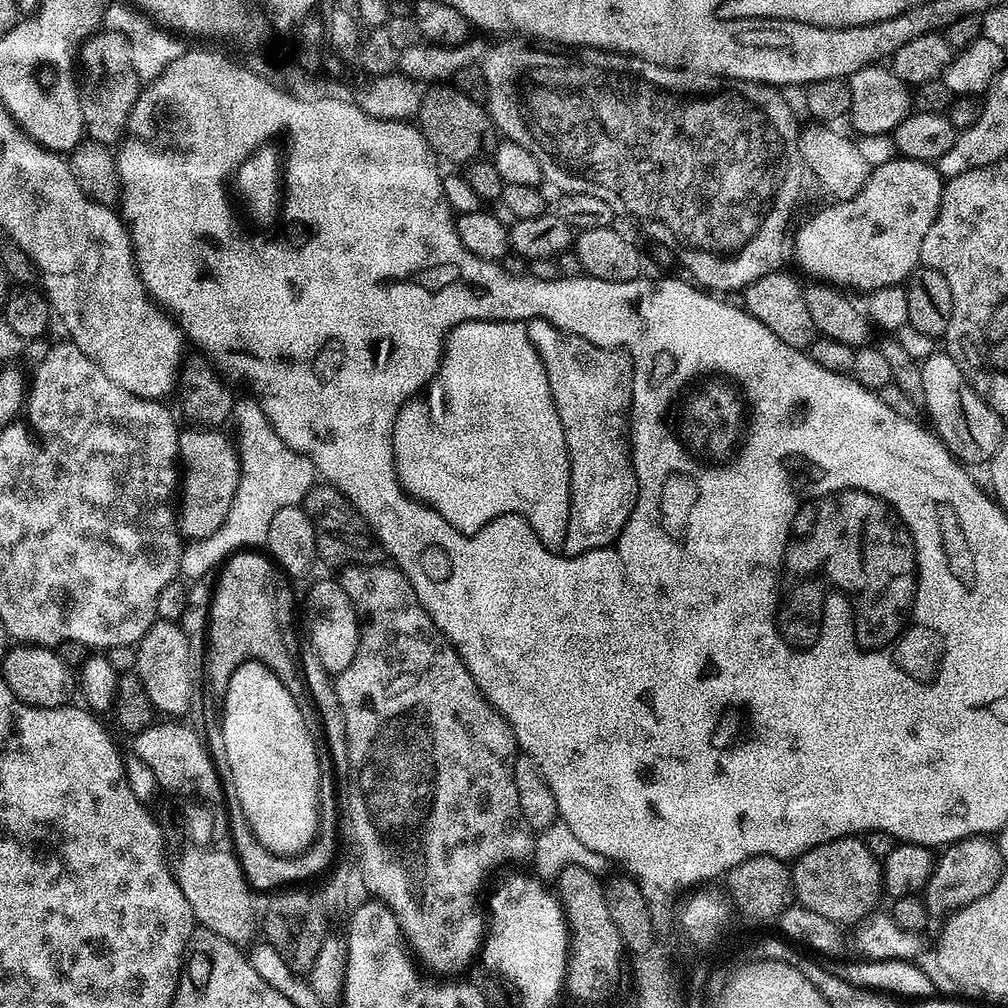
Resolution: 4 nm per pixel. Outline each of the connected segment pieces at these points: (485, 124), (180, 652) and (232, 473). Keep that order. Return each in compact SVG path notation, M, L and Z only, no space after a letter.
M436 86L425 91L418 113L418 127L433 152L443 159L445 156L448 160L471 162L483 153L480 152L483 148L491 150L498 143L496 125L487 107L479 100L466 98L466 94L459 92L455 86Z
M157 619L150 626L139 644L135 645L136 667L142 686L146 686L146 694L150 698L153 709L157 713L165 712L165 717L180 718L192 704L192 670L194 664L190 660L190 645L186 642L186 634L179 623L171 620Z
M188 426L180 433L178 464L182 469L182 483L178 488L178 527L181 535L190 542L205 540L224 524L226 514L234 502L234 494L240 481L240 453L231 439L223 436L223 431L208 426Z

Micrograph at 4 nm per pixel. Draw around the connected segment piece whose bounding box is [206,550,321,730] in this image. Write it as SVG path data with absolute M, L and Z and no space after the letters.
M241 550L231 556L228 557L227 560L224 561L222 567L219 569L218 575L214 580L214 591L212 593L212 607L210 609L210 615L208 618L208 646L206 649L206 667L208 666L208 680L212 683L212 688L216 691L216 694L223 693L224 688L228 685L230 678L232 677L232 672L237 668L239 664L244 663L245 660L257 660L258 662L262 662L265 664L269 670L279 678L279 680L284 683L286 686L286 690L290 690L290 694L296 701L298 702L298 706L302 710L302 718L308 722L308 727L316 730L321 727L320 723L320 715L318 714L318 710L313 706L312 701L304 687L304 681L302 679L301 669L298 667L297 661L296 664L294 661L294 653L290 650L286 650L286 645L282 642L282 634L278 630L278 618L276 617L276 594L278 591L278 584L275 584L272 581L272 568L274 572L274 564L271 559L267 555L261 554L256 550Z

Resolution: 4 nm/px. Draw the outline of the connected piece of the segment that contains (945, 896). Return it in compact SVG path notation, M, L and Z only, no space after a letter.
M987 835L967 836L964 840L957 840L955 844L949 844L943 849L944 852L935 857L932 865L932 873L928 883L922 889L922 899L933 917L947 917L949 914L957 912L962 906L982 898L998 882L1000 873L1005 871L1006 861L1000 856L995 843Z

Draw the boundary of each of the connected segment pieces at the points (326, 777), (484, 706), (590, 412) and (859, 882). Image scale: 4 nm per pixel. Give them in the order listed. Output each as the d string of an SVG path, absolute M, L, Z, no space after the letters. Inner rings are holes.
M204 727L203 739L208 745L208 752L212 755L212 764L216 768L216 774L222 781L222 792L226 800L228 835L230 837L231 851L240 862L241 870L248 882L249 887L257 893L283 889L285 886L296 886L300 880L308 880L311 876L316 876L319 872L324 872L333 867L336 856L336 776L332 755L324 750L320 752L318 766L320 767L320 826L316 829L316 836L313 837L311 844L302 852L295 856L287 857L288 868L280 868L281 857L275 856L270 850L258 842L258 838L252 832L252 827L248 824L246 814L242 814L242 806L236 797L234 790L234 778L230 774L230 762L226 762L224 753L224 739L222 730L216 732L217 728ZM336 856L336 857L335 857ZM333 859L333 860L332 860ZM272 888L272 889L271 889Z
M387 563L382 564L349 564L338 572L338 583L340 589L346 594L346 598L350 598L350 602L356 611L356 617L360 623L360 641L358 642L358 654L354 654L354 662L350 662L350 666L346 666L346 670L342 670L335 677L334 683L336 685L336 693L338 694L338 702L342 702L342 714L346 722L346 742L348 743L348 766L346 775L352 779L352 789L348 792L348 820L352 823L352 836L356 839L356 848L360 851L360 864L358 860L358 876L364 879L364 884L368 887L368 896L379 900L381 903L387 905L389 909L396 915L396 921L400 923L400 928L404 931L404 937L411 951L417 957L421 956L426 963L432 968L437 968L437 973L440 974L456 974L459 968L464 968L472 959L477 959L478 951L482 946L482 935L484 932L483 925L476 921L476 891L480 888L480 883L484 880L484 871L487 870L491 864L496 864L499 860L520 860L531 857L532 845L534 843L533 829L529 828L528 823L522 818L522 806L518 806L518 790L514 786L514 766L512 761L518 755L518 745L516 742L516 735L512 733L512 725L504 719L502 713L493 708L492 703L485 698L482 690L478 690L478 682L474 682L474 678L470 674L470 670L466 670L464 660L457 654L456 648L447 638L444 637L444 632L438 630L438 626L430 618L430 614L422 606L422 602L418 602L418 594L414 594L414 586L410 586L408 579L400 572L399 568L389 566Z
M529 320L527 325L530 342L534 342L546 366L546 378L550 382L558 418L562 418L562 430L566 434L568 457L572 463L570 522L566 526L562 552L569 558L581 556L583 552L598 550L616 541L636 505L636 496L632 493L636 471L632 468L630 440L626 435L632 407L632 359L623 350L600 348L580 336L560 331L545 320Z
M855 835L840 836L829 844L806 850L796 857L791 869L795 903L822 914L822 918L830 918L837 926L850 926L862 920L877 907L876 899L882 896L881 861Z

